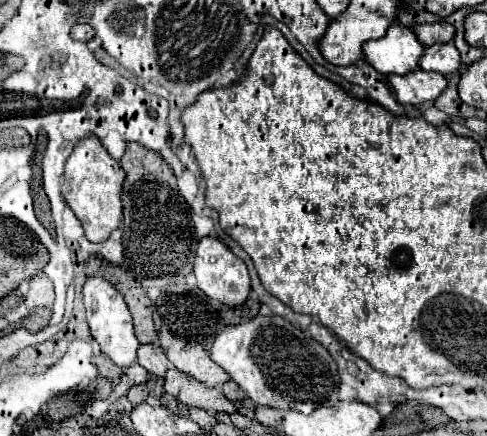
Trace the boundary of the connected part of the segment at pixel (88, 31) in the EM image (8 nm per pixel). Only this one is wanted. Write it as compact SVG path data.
M74 24L74 26L72 26L72 36L74 36L76 40L88 42L88 40L94 38L94 30L92 30L90 26L86 26L86 24Z

